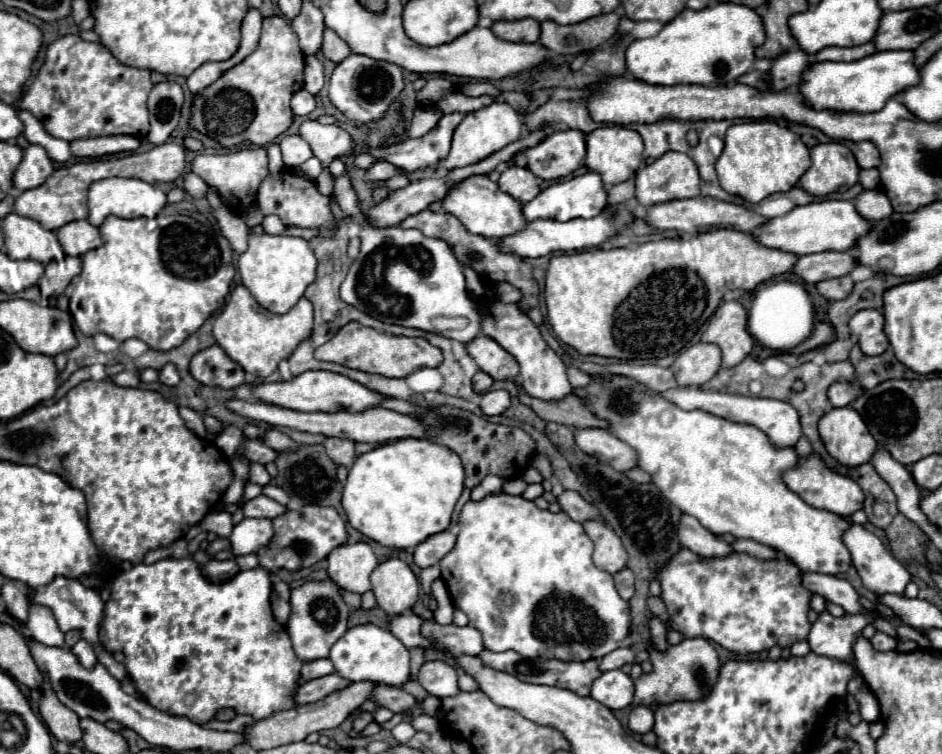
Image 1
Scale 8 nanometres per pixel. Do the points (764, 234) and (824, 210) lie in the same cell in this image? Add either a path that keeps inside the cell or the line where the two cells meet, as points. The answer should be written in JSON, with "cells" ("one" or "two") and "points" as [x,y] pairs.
{"cells":"one","points":[[764,236],[801,236]]}

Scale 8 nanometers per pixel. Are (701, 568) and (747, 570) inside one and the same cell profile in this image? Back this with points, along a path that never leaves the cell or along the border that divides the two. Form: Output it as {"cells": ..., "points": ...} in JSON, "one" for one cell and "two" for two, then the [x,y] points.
{"cells":"one","points":[[728,564]]}

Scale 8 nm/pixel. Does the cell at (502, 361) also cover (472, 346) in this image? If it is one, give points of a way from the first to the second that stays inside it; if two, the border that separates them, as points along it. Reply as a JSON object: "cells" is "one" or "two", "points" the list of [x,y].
{"cells":"one","points":[[493,362]]}

